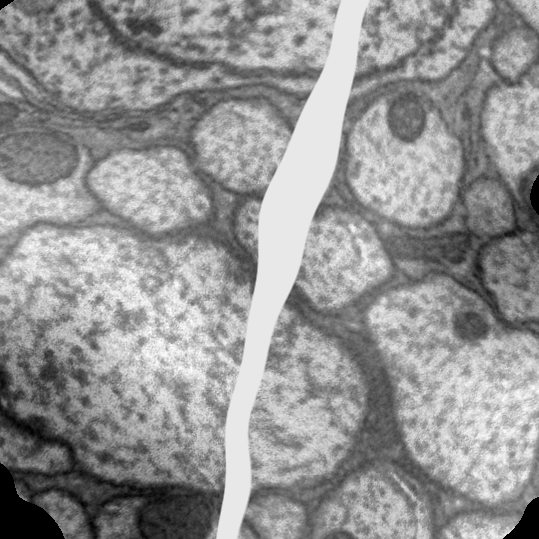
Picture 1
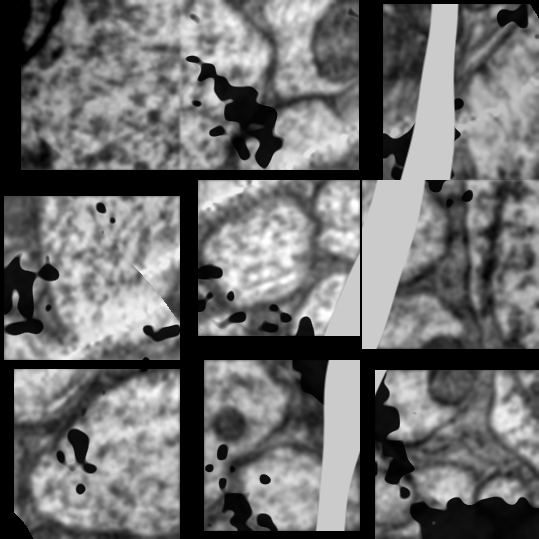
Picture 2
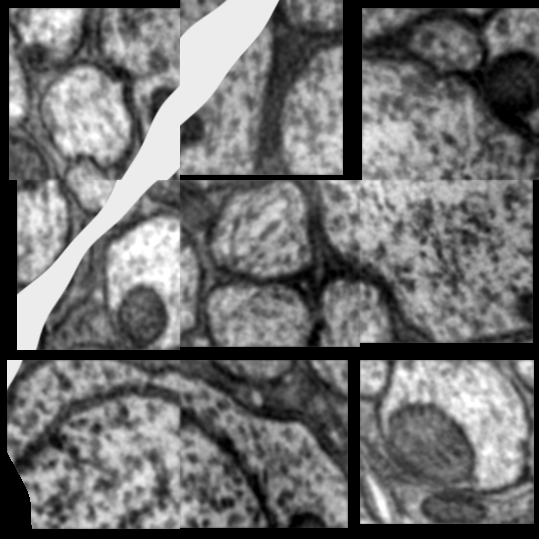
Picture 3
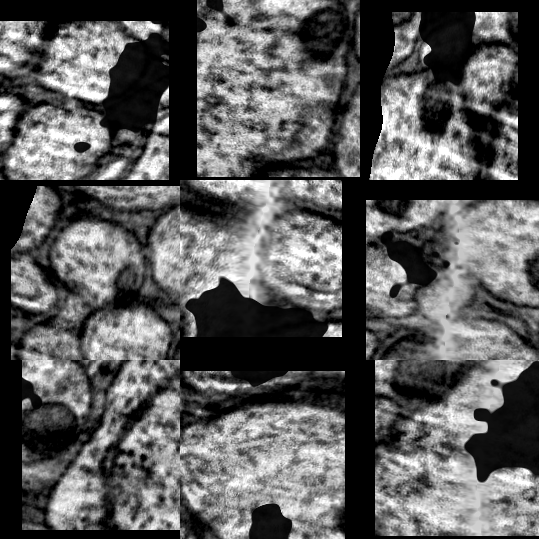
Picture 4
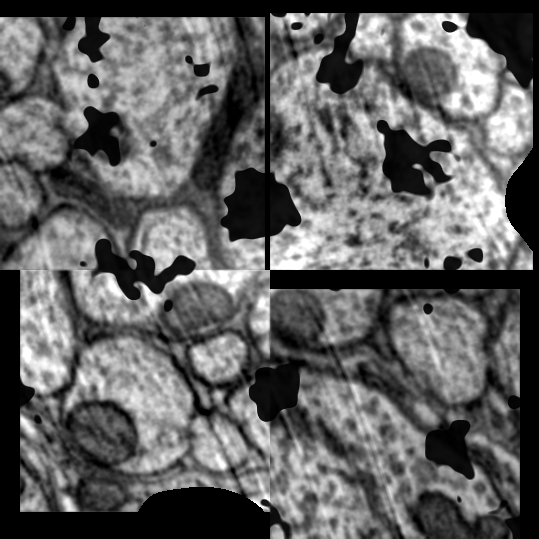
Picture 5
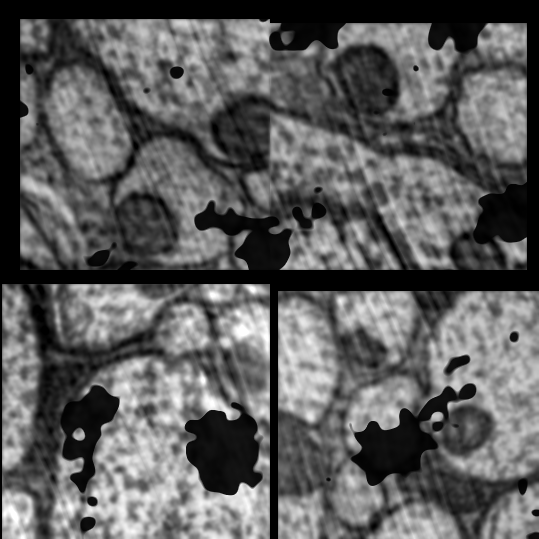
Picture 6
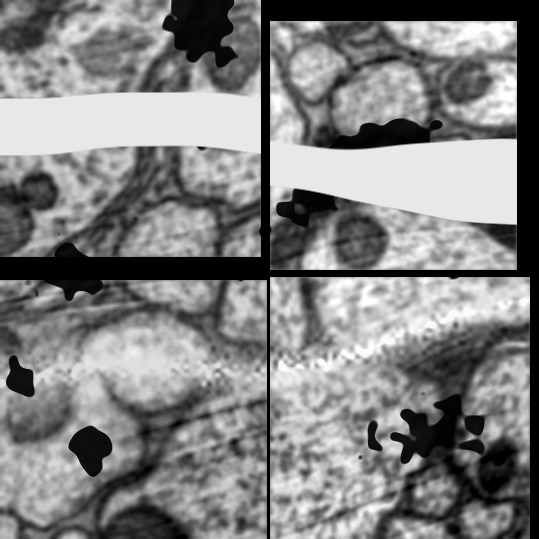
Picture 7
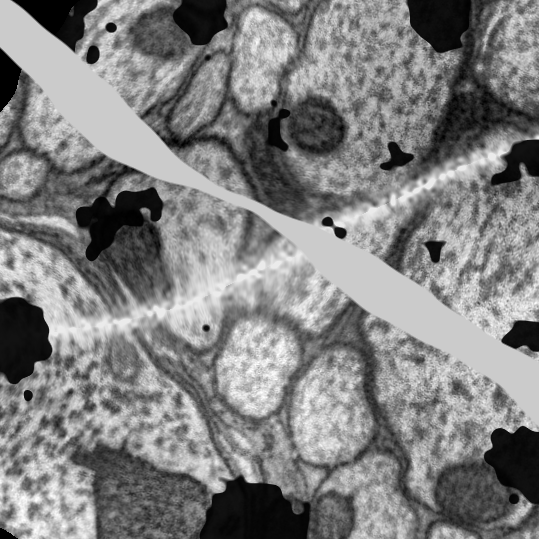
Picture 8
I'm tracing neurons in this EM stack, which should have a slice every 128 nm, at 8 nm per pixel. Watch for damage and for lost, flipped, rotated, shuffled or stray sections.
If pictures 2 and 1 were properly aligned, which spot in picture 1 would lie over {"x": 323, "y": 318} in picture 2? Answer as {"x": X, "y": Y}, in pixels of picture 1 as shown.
{"x": 387, "y": 195}

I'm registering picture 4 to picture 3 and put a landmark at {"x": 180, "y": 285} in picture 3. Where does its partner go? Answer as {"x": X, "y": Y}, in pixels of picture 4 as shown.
{"x": 45, "y": 369}

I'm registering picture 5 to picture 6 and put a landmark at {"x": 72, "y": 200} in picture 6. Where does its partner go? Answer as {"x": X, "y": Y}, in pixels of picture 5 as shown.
{"x": 28, "y": 417}

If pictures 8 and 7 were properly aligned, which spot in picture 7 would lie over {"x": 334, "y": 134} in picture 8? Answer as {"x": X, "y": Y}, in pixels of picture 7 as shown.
{"x": 355, "y": 262}

